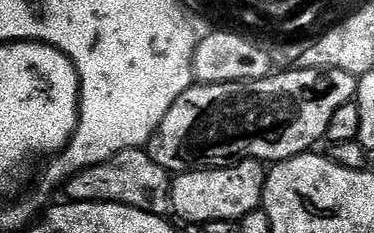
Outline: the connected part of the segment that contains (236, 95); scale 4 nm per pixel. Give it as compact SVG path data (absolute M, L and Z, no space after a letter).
M299 67L295 71L272 73L264 79L246 79L236 83L195 83L165 113L165 121L145 148L149 157L168 173L210 169L232 161L257 159L274 165L285 159L308 154L314 143L324 142L330 121L337 109L355 97L356 76L341 69L328 67Z

